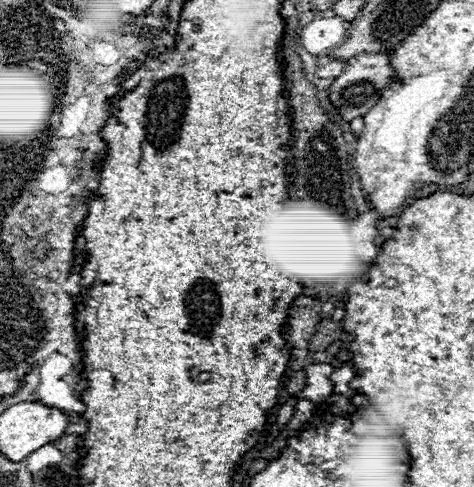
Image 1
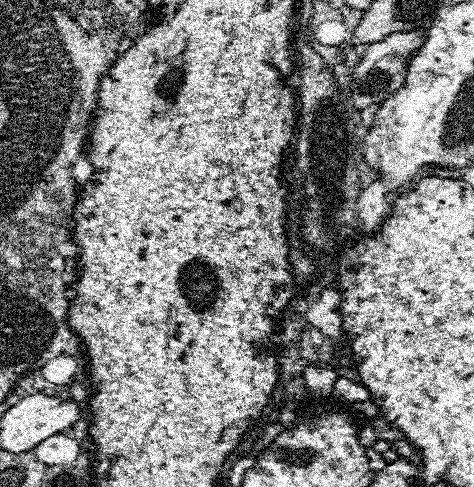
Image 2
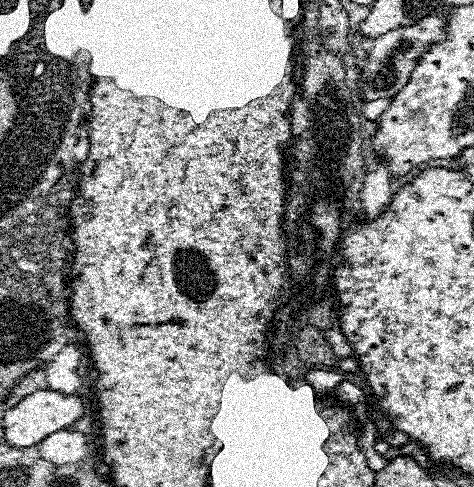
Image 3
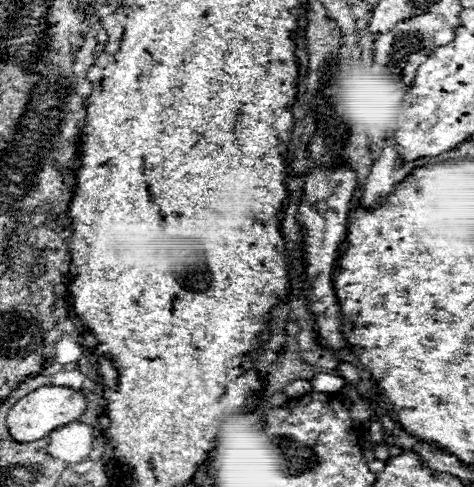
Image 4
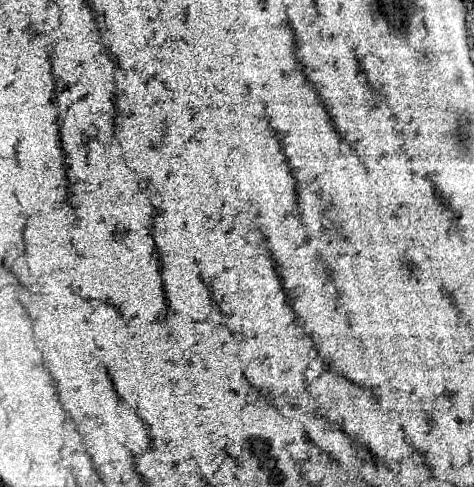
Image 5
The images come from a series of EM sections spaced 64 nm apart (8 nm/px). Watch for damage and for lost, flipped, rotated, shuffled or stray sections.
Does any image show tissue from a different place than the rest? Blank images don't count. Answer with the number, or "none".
5

